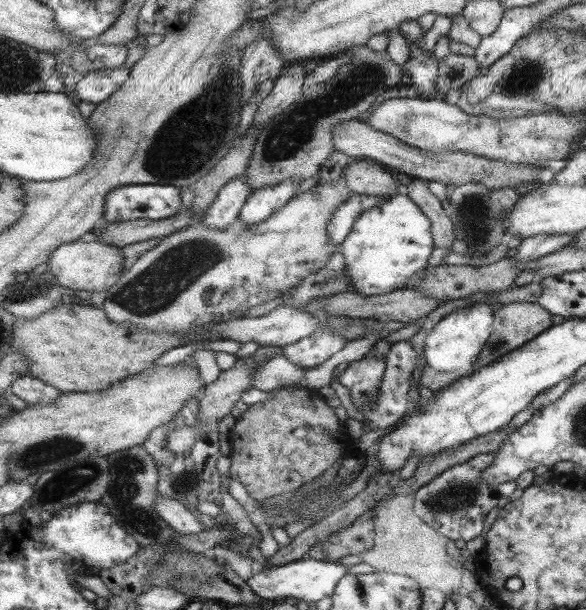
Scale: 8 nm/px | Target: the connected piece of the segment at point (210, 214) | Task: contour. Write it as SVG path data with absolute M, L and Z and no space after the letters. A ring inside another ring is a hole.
M241 174L225 184L217 198L206 208L203 224L205 229L226 230L240 217L245 201L252 196L247 184L247 174Z

